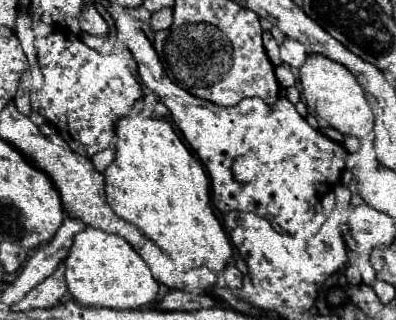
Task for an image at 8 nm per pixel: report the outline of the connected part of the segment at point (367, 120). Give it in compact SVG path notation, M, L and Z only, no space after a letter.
M309 52L307 60L299 68L299 80L301 80L301 88L303 88L301 90L303 100L329 126L337 128L341 134L349 134L355 138L365 138L373 130L375 116L369 108L369 102L365 98L361 84L357 82L357 78L353 76L353 72L347 66L343 66L323 54Z

